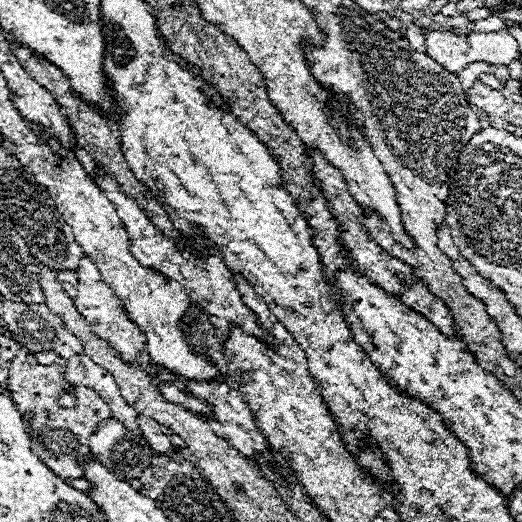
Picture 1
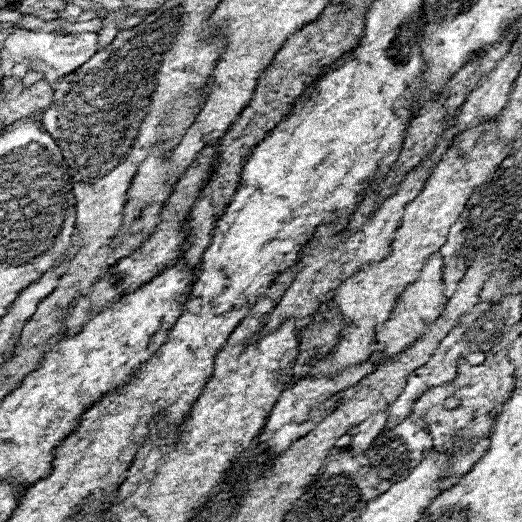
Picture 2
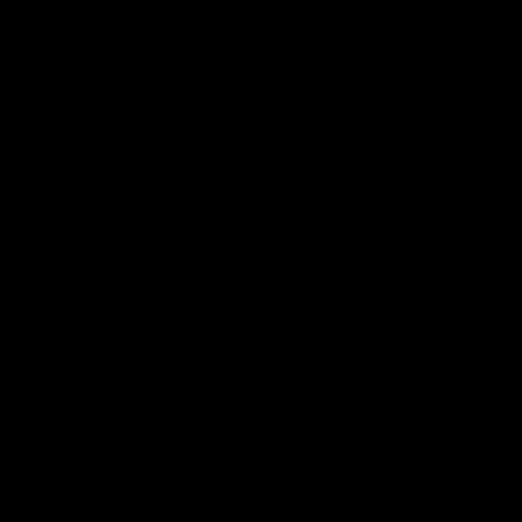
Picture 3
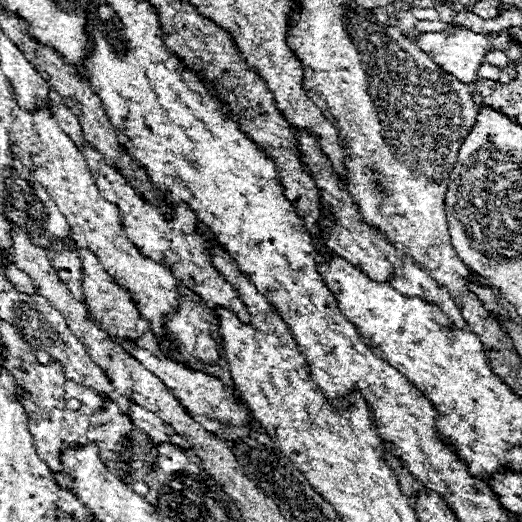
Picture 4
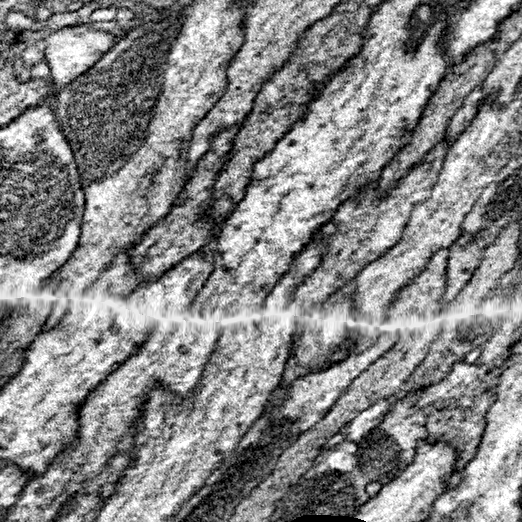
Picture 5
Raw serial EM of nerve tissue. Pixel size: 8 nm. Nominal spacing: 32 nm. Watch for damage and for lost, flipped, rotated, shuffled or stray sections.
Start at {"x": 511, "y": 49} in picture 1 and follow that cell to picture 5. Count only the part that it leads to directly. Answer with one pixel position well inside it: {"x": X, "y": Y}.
{"x": 74, "y": 49}

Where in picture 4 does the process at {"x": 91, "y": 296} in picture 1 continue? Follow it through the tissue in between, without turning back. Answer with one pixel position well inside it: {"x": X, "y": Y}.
{"x": 113, "y": 308}

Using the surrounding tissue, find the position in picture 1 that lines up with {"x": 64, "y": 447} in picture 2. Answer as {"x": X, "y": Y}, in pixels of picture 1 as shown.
{"x": 457, "y": 447}

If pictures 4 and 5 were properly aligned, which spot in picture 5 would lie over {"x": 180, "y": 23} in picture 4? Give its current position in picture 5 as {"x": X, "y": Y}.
{"x": 349, "y": 23}

